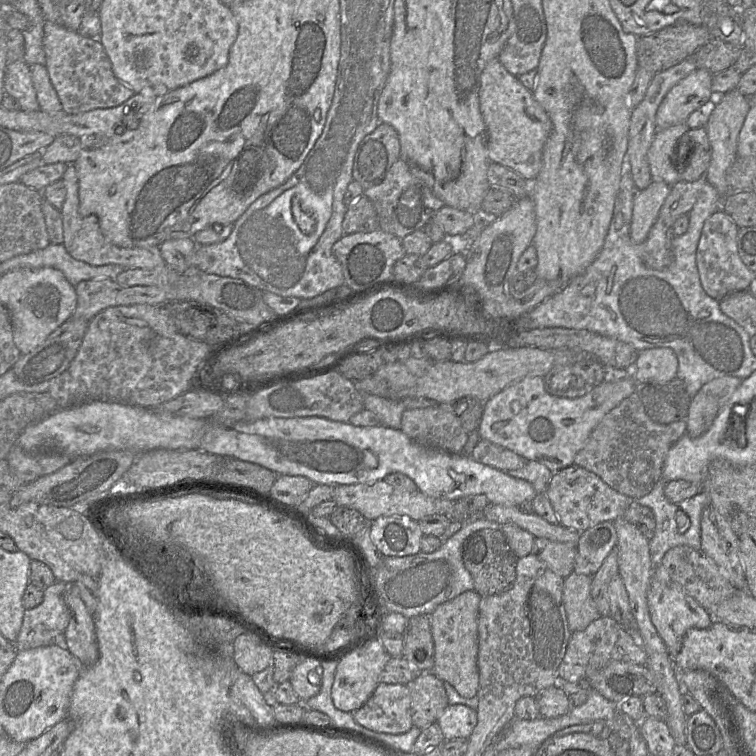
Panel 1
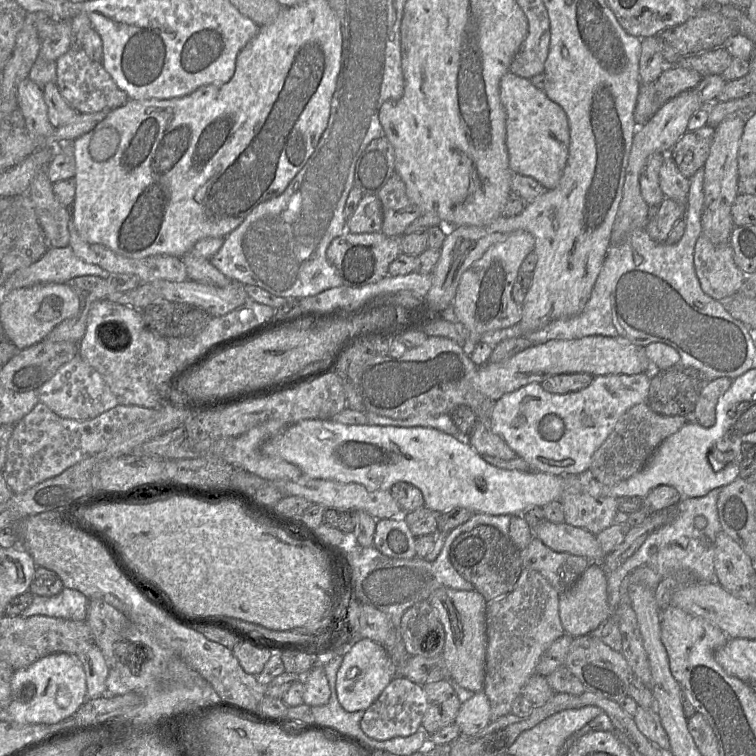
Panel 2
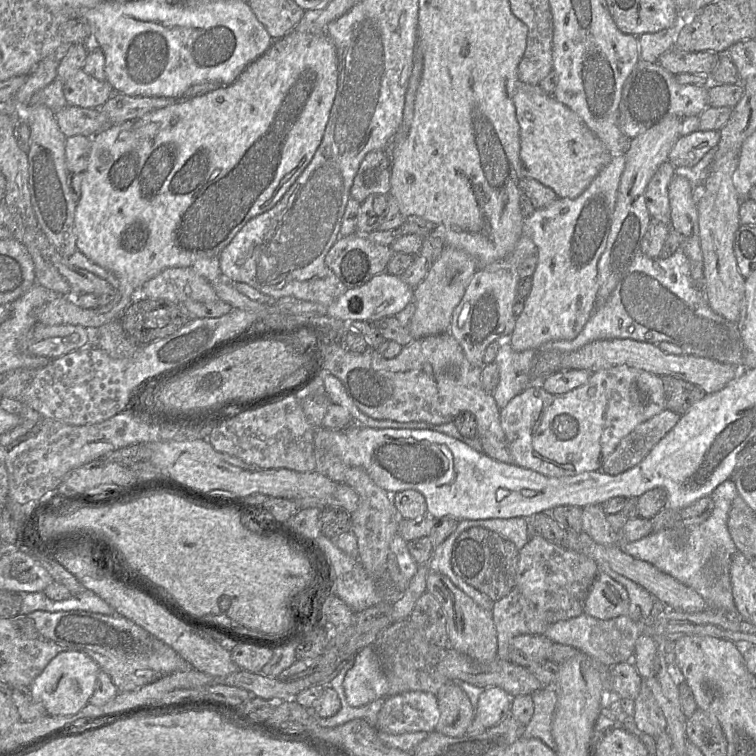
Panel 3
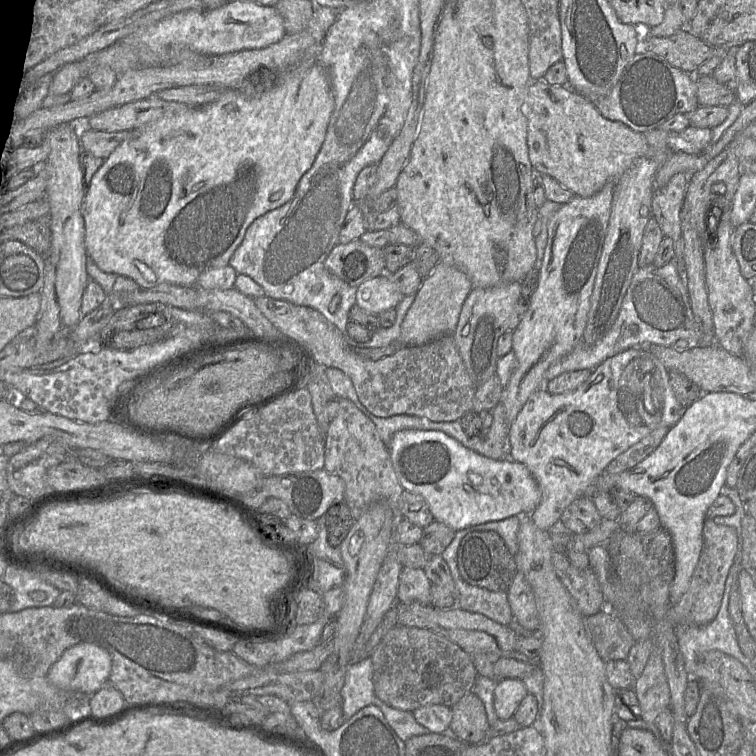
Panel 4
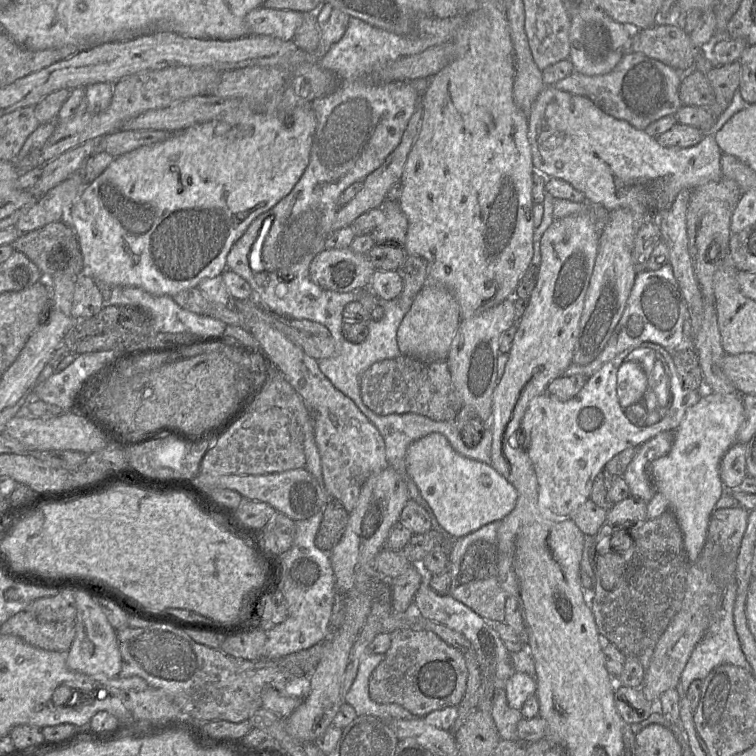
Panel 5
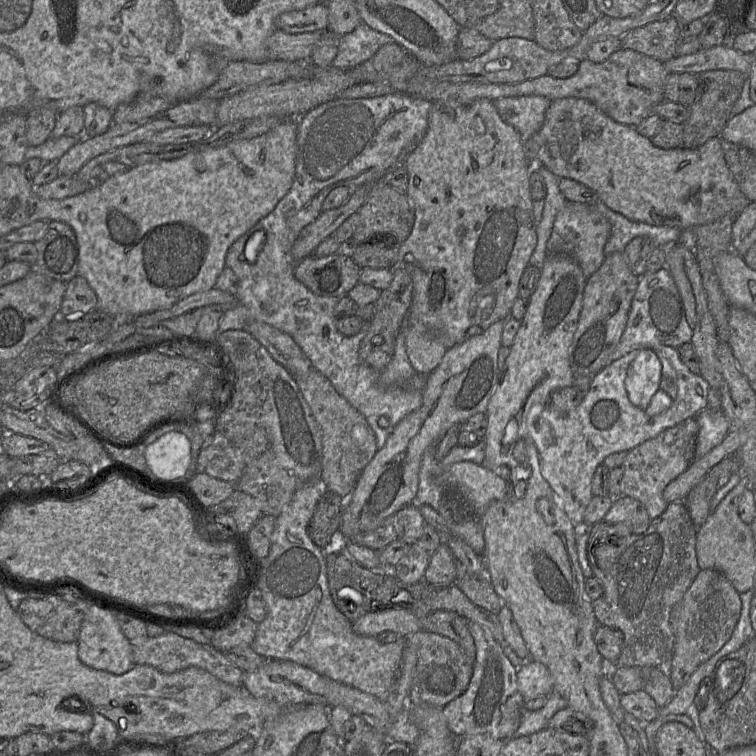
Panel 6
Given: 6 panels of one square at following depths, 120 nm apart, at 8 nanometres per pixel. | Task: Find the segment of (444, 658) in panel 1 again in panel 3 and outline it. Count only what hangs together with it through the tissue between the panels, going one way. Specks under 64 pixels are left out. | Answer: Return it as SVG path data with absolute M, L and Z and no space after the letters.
M428 572L426 591L434 595L441 603L446 616L449 646L480 662L488 663L497 658L497 631L492 612L477 605L467 594L455 586L442 573Z

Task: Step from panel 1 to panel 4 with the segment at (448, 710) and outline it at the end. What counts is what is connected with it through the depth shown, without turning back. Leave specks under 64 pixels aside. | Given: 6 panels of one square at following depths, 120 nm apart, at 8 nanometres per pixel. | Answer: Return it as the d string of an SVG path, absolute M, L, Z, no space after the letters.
M508 678L499 681L494 691L494 707L498 719L512 718L528 693L522 679Z

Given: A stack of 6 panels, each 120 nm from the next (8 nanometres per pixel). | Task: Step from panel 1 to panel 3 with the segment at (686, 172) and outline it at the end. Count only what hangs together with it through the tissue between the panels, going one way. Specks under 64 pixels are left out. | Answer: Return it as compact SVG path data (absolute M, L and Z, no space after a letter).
M697 130L688 135L680 135L669 153L669 162L676 169L692 168L718 145L719 140L718 131Z

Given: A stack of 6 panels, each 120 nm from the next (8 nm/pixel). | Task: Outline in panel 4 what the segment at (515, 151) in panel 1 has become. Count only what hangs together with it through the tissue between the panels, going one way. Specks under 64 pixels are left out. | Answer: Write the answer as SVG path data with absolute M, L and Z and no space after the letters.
M543 80L532 81L522 112L527 119L528 155L535 173L552 177L575 197L588 198L599 192L607 183L616 184L636 160L647 152L646 133L636 132L622 122L604 118L587 97L569 86L550 85Z

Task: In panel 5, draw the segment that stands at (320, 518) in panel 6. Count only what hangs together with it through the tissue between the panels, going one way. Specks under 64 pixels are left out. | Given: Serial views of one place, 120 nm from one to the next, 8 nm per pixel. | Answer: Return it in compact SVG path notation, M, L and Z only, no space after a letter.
M329 497L323 508L323 518L315 537L315 545L330 553L341 539L349 517L349 512L334 497Z

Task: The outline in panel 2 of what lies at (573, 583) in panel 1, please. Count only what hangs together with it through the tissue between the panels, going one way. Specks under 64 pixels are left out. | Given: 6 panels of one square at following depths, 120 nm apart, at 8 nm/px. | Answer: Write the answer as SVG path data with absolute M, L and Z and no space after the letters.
M590 564L577 581L560 593L559 617L566 634L584 636L596 630L609 616L608 579L601 564Z

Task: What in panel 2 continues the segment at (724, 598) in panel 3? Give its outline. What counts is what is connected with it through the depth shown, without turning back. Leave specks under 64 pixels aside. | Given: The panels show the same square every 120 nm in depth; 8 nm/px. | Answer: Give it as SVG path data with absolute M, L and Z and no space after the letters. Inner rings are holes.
M712 489L702 497L682 498L675 505L676 518L652 532L642 546L621 565L623 570L633 570L629 576L630 584L641 584L654 591L662 579L681 569L691 571L699 583L718 583L714 569L714 543L717 534L722 531L717 511L720 489ZM698 516L706 519L707 524L703 529L695 526ZM702 537L710 539L710 546L704 546Z

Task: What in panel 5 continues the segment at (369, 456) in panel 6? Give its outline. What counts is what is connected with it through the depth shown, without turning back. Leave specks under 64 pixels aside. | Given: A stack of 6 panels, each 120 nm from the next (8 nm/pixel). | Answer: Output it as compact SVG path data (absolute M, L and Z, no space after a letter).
M255 297L249 301L231 299L231 306L245 319L245 328L268 355L270 363L284 375L313 414L324 488L330 497L339 500L350 513L367 478L389 467L382 435L356 404L322 373L318 360L263 321L263 307Z

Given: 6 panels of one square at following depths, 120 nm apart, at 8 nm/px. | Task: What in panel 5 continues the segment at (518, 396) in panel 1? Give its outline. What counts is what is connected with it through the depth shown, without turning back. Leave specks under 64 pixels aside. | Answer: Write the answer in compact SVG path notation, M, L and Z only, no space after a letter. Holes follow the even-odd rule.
M645 342L631 347L606 363L591 376L579 394L571 400L561 401L548 393L534 398L516 432L519 446L529 456L538 481L538 509L549 519L565 519L590 498L593 482L615 455L631 447L640 447L656 435L677 429L687 410L701 399L697 390L684 386L673 362L673 355L660 345ZM668 398L672 403L661 420L647 426L647 404L658 412L665 408Z

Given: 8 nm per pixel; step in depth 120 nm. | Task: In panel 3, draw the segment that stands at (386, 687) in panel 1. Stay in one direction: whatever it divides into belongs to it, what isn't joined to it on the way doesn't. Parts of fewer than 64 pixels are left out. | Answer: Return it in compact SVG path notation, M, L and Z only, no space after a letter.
M410 691L385 698L375 728L389 734L418 731L431 733L435 731L439 717L436 695Z

